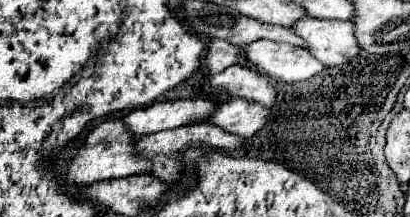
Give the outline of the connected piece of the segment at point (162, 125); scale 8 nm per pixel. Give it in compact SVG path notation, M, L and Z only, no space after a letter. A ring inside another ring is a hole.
M164 100L154 102L152 106L130 110L122 122L134 136L152 134L160 130L170 130L178 126L186 126L190 122L202 120L210 116L214 110L214 102L210 100Z

